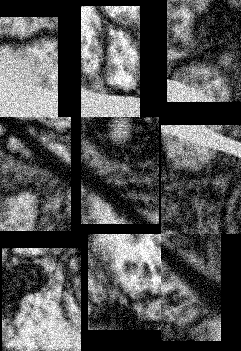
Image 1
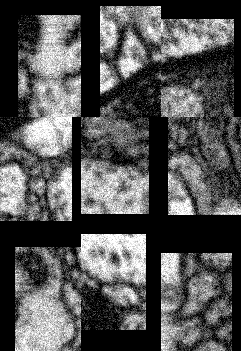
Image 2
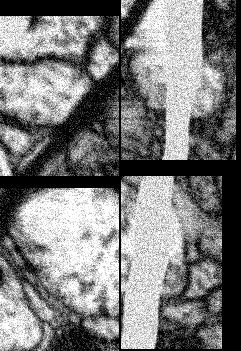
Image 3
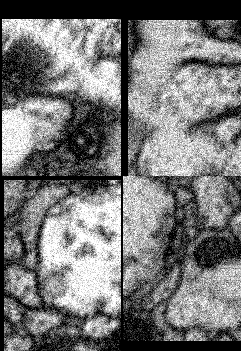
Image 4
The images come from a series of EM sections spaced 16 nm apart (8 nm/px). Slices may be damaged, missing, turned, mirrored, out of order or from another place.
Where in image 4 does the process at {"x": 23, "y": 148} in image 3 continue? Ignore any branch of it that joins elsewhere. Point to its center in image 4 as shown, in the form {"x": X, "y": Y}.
{"x": 229, "y": 126}

